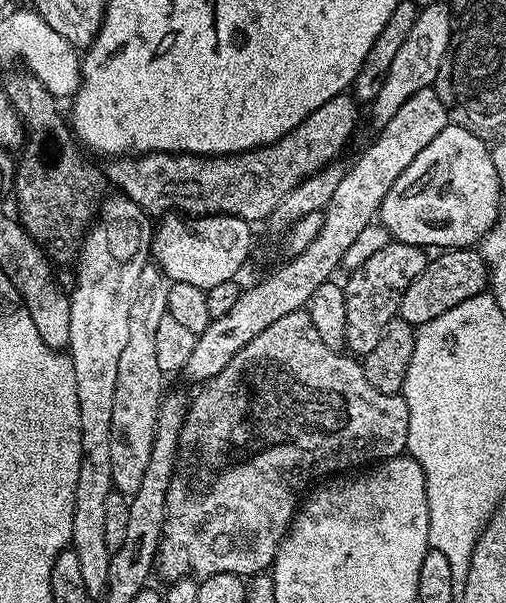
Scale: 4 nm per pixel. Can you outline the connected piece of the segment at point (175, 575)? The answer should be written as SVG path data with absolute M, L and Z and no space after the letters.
M305 309L289 313L289 317L273 321L273 325L265 329L265 333L257 333L257 337L253 337L253 341L249 341L249 345L245 345L245 349L241 349L237 357L233 357L233 361L229 361L229 365L221 369L221 373L206 380L202 387L203 392L196 399L190 400L187 420L181 429L179 453L175 457L175 472L169 485L163 539L159 542L159 552L155 554L155 571L161 578L167 579L166 581L186 579L190 575L204 580L217 573L233 573L244 577L264 574L275 562L277 549L287 536L291 520L295 518L296 510L312 484L336 473L347 473L343 471L349 470L350 467L362 468L364 465L374 465L385 459L396 459L398 455L407 451L409 405L406 399L402 394L386 395L381 393L381 389L373 389L373 385L369 385L369 377L365 377L362 362L342 350L329 349L329 345L321 341L317 328L313 326L311 315Z

